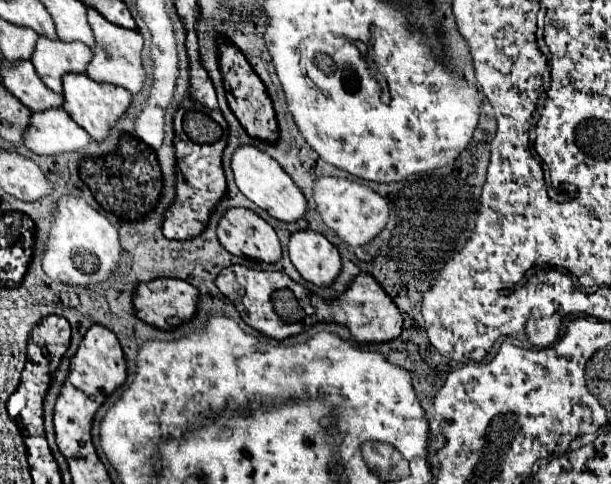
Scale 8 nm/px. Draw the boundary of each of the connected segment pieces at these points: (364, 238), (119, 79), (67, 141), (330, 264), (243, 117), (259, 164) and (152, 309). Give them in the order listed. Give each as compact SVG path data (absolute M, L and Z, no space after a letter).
M320 178L314 184L314 200L318 204L318 214L322 216L324 224L332 228L350 246L362 246L364 242L370 242L388 222L386 200L358 182L340 178Z
M88 8L88 22L96 38L94 58L86 70L88 78L92 78L94 82L110 82L114 86L124 86L130 94L138 94L146 82L146 72L142 66L142 48L144 48L142 36L134 30L126 30L122 26L108 22L94 8Z
M62 108L34 112L24 134L28 150L40 156L78 152L90 144L88 132L80 128Z
M304 230L292 234L288 252L300 276L314 286L332 286L342 272L338 248L318 232Z
M220 40L220 70L222 70L222 76L224 76L228 106L234 112L234 116L240 120L242 128L252 138L274 144L278 140L278 122L276 122L276 112L274 112L272 100L266 92L266 86L260 80L260 76L252 70L252 66L244 58L244 54L238 48L234 48L232 44L224 42L224 40Z
M242 146L232 156L232 170L234 170L234 180L236 180L236 186L240 188L240 192L248 200L252 200L256 206L266 210L272 218L286 222L286 224L292 224L292 222L298 222L306 216L308 204L306 204L304 194L292 182L292 178L282 170L282 166L274 158L270 158L268 154L256 150L252 146Z
M160 278L160 280L152 280L148 284L138 286L136 296L134 296L134 308L140 320L144 320L146 324L160 328L160 330L172 330L178 324L186 324L194 318L196 308L198 308L198 298L200 292L184 282L184 280L176 280L176 278Z

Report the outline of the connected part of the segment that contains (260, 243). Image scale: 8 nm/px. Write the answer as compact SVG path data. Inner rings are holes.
M230 208L218 224L220 244L234 256L274 264L282 258L282 246L274 228L246 208Z

